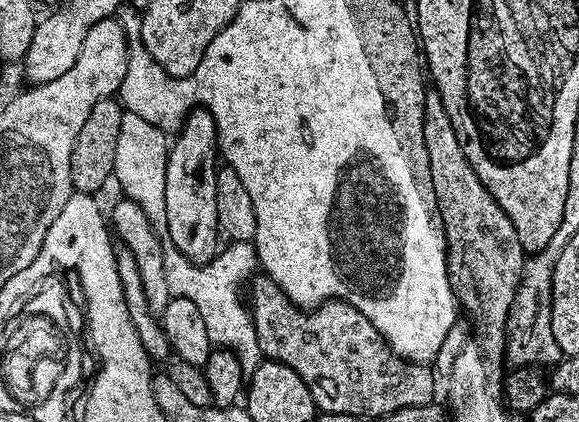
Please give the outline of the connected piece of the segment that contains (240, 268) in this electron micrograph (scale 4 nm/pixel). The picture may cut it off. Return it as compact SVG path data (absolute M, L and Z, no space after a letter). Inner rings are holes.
M234 241L227 243L219 251L217 257L203 266L189 262L174 246L170 249L170 289L171 298L184 298L195 304L204 321L211 345L228 349L238 357L243 375L254 374L256 368L264 360L259 346L258 333L250 318L247 305L240 300L240 285L245 285L253 277L257 269L258 253L254 241Z

